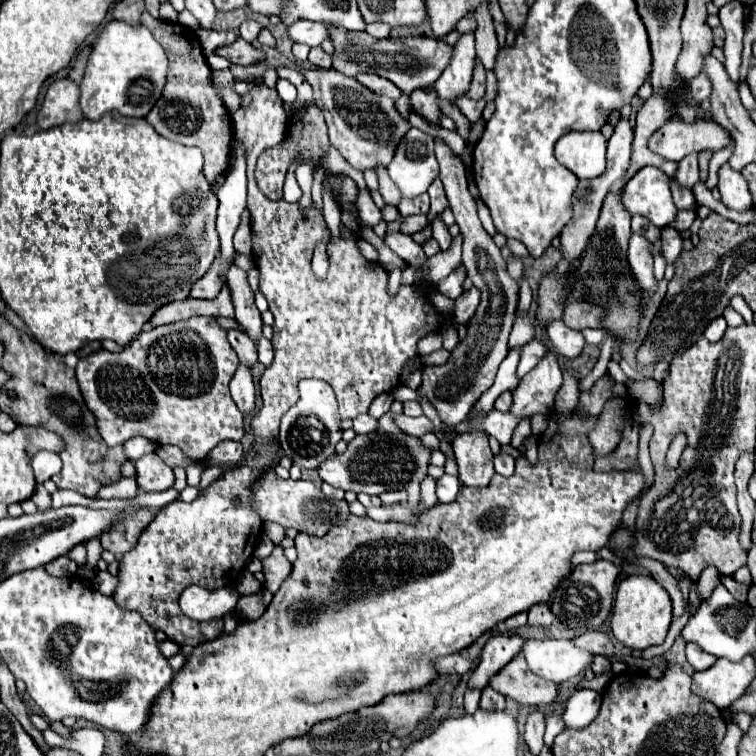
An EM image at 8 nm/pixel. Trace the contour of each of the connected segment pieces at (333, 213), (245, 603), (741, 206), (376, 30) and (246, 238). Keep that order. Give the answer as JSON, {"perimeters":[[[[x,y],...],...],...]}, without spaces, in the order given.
{"perimeters":[[[[322,192],[324,198],[324,220],[332,232],[332,238],[336,240],[340,234],[340,208],[334,204],[330,192]]],[[[262,588],[260,592],[256,594],[250,594],[250,596],[242,596],[238,600],[238,606],[236,606],[236,612],[244,618],[244,620],[256,620],[266,608],[268,604],[272,602],[274,594],[270,594],[266,588]]],[[[724,164],[718,170],[718,178],[720,178],[718,190],[722,194],[722,202],[728,208],[734,208],[738,212],[746,212],[752,206],[752,196],[750,196],[750,190],[748,190],[744,176],[738,170],[730,168],[730,164]]],[[[376,22],[376,24],[368,24],[366,26],[366,32],[370,34],[370,36],[374,36],[374,38],[388,38],[390,36],[390,26],[388,24],[382,24],[382,22]]],[[[248,210],[242,212],[240,228],[234,234],[234,250],[236,250],[236,254],[246,254],[246,256],[252,254],[252,232],[250,232],[250,216],[248,216]]]]}

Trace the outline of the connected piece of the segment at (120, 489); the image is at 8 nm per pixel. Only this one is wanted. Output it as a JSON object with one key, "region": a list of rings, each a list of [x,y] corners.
{"region":[[[136,474],[134,476],[120,476],[114,484],[102,486],[98,490],[98,498],[134,498],[138,494],[138,484],[136,484]]]}

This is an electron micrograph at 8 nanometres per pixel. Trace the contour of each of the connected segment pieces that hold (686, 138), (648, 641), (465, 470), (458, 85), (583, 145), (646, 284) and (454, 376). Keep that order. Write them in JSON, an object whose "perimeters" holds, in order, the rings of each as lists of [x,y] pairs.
{"perimeters":[[[[668,120],[662,130],[656,130],[648,142],[650,150],[666,160],[680,162],[684,156],[700,150],[718,152],[732,142],[728,130],[716,122],[698,120],[696,124],[686,124],[680,120]]],[[[628,576],[618,584],[610,628],[614,638],[632,650],[662,644],[672,622],[672,602],[668,592],[652,576]]],[[[480,428],[458,432],[452,438],[452,448],[458,462],[460,482],[464,486],[484,488],[494,476],[492,450],[488,446],[488,434]]],[[[464,34],[454,46],[454,56],[442,76],[436,80],[436,92],[442,100],[454,104],[458,96],[464,96],[472,82],[474,70],[474,34]]],[[[568,132],[556,142],[556,160],[580,180],[596,178],[606,166],[606,138],[600,132]]],[[[640,234],[630,236],[628,266],[630,266],[630,272],[642,292],[648,290],[656,282],[654,274],[652,274],[652,254],[650,254],[648,246],[650,246],[650,242],[644,236],[640,236]]],[[[436,138],[436,158],[440,164],[440,180],[444,184],[450,208],[454,212],[456,224],[462,234],[462,264],[466,268],[468,278],[480,290],[480,306],[472,320],[468,322],[466,338],[454,348],[448,362],[442,366],[426,366],[422,372],[422,392],[430,398],[432,406],[438,410],[442,424],[452,430],[460,422],[466,420],[474,402],[492,386],[500,362],[508,354],[508,336],[512,324],[516,320],[516,304],[518,304],[518,282],[508,276],[506,262],[500,254],[500,248],[494,244],[492,236],[482,228],[476,202],[468,192],[466,172],[462,162],[452,154],[448,144]]]]}

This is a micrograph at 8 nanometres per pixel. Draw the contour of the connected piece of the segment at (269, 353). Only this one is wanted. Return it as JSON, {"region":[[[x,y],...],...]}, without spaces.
{"region":[[[264,336],[260,338],[258,342],[258,356],[260,356],[260,362],[264,366],[270,366],[272,364],[272,358],[274,358],[274,350],[272,350],[272,342],[266,340]]]}

